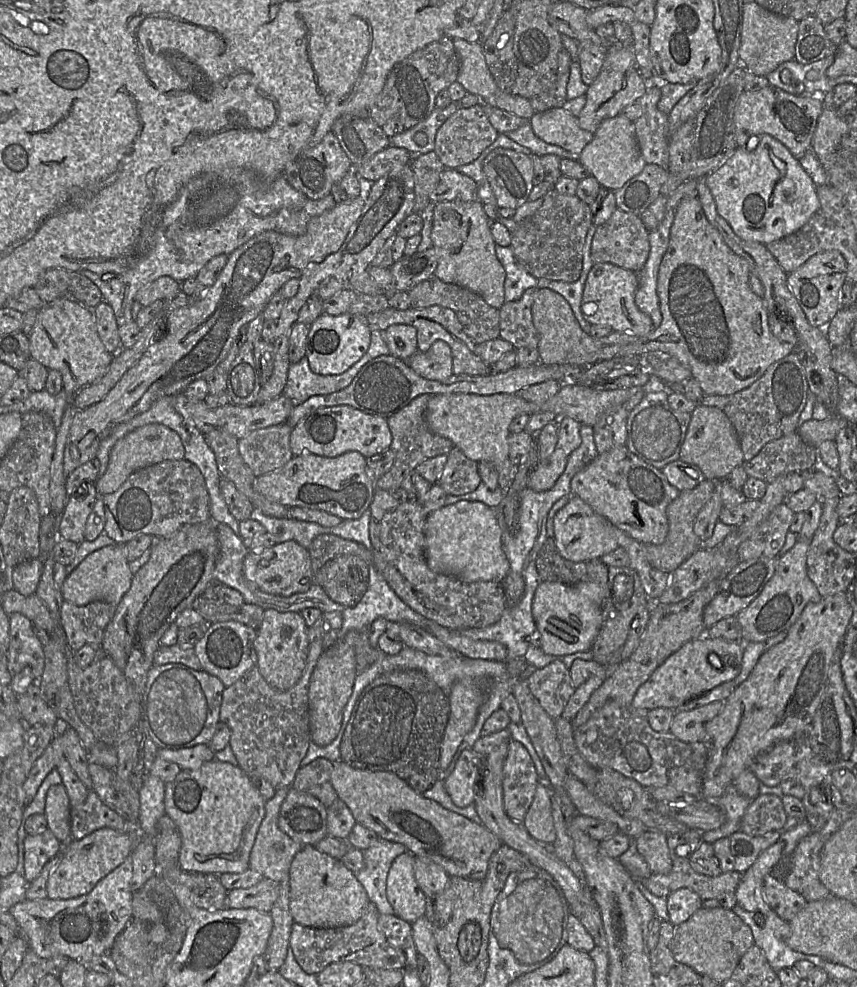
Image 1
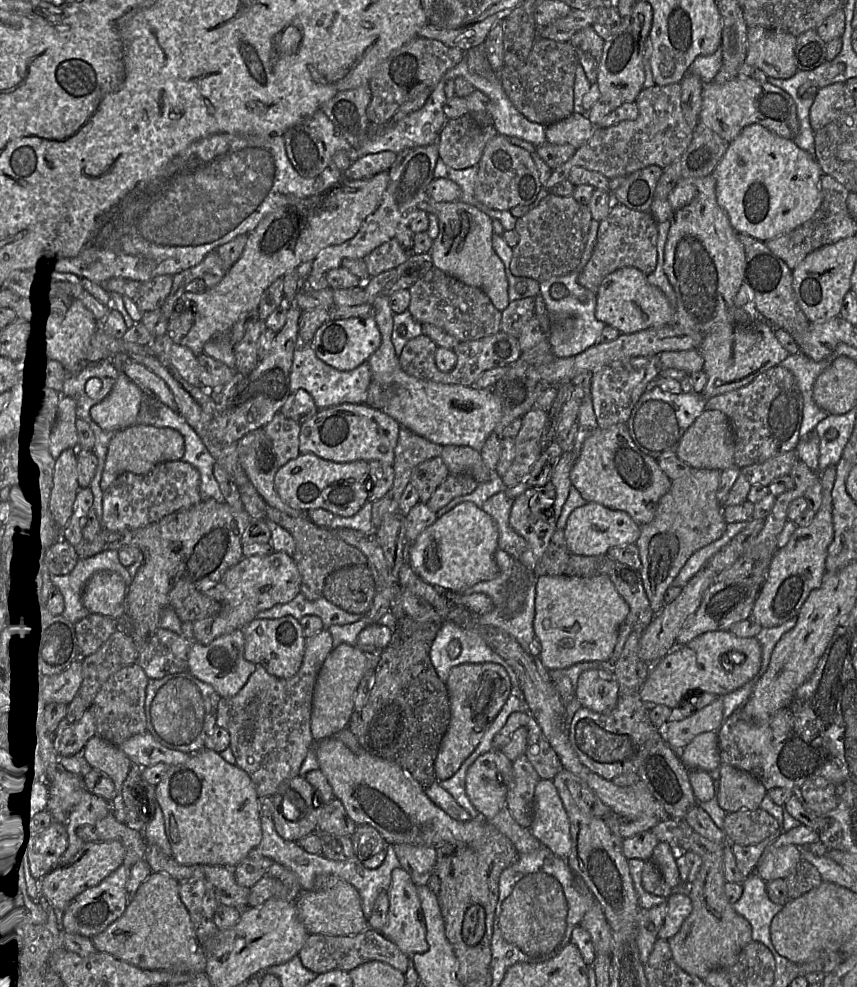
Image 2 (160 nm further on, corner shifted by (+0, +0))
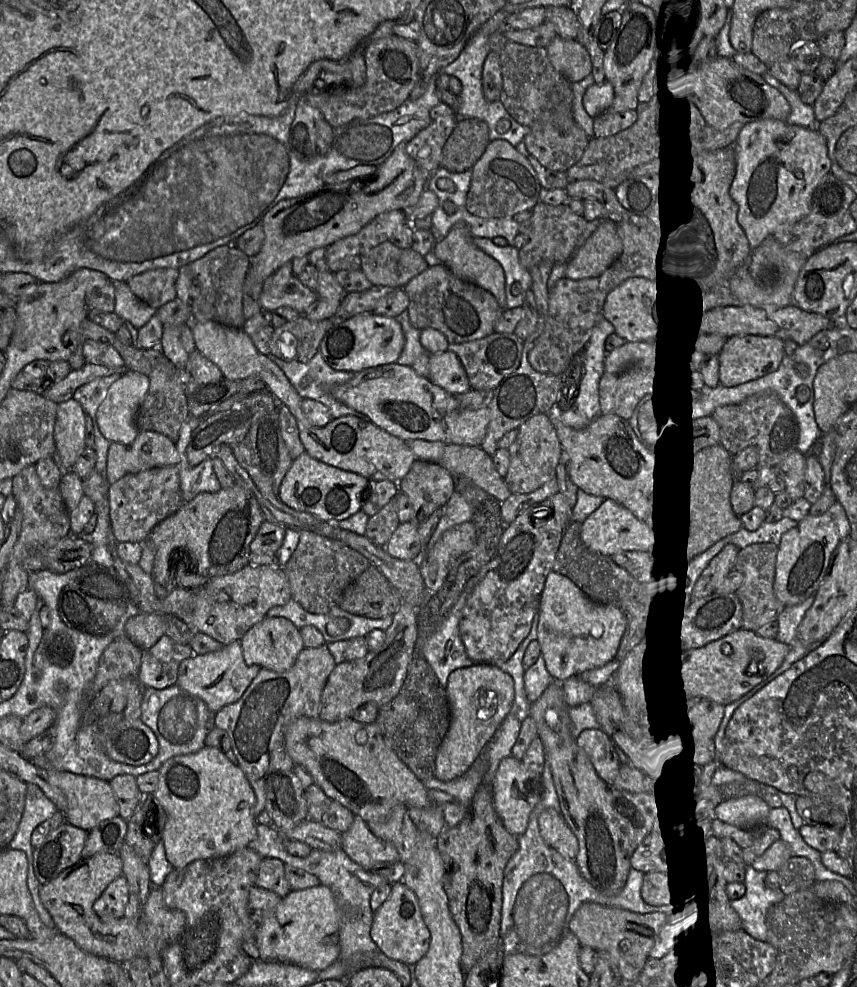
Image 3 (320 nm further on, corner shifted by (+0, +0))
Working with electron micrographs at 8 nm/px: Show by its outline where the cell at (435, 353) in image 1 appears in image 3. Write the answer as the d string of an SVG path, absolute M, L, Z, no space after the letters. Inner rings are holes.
M450 350L430 354L428 379L454 396L471 389L461 361Z

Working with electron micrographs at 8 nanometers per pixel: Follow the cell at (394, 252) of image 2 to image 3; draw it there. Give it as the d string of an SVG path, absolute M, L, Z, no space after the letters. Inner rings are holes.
M385 241L360 255L361 271L373 286L403 289L423 272L427 262L413 249L401 249Z

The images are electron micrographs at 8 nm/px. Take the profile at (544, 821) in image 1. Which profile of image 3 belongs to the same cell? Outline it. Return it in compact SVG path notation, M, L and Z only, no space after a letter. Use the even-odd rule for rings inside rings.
M553 808L544 809L538 816L538 826L546 844L567 859L576 858L579 850L578 840L561 811Z

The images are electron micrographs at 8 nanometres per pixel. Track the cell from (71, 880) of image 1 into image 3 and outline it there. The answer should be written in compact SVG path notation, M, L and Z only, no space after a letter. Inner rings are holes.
M100 853L63 870L55 879L40 888L40 901L51 915L59 933L73 940L81 949L98 957L119 963L127 963L139 956L162 956L165 948L184 930L186 914L178 909L169 908L164 900L161 887L152 887L146 903L141 909L139 919L101 919L93 910L93 903L106 887L122 875L123 862L119 854Z

